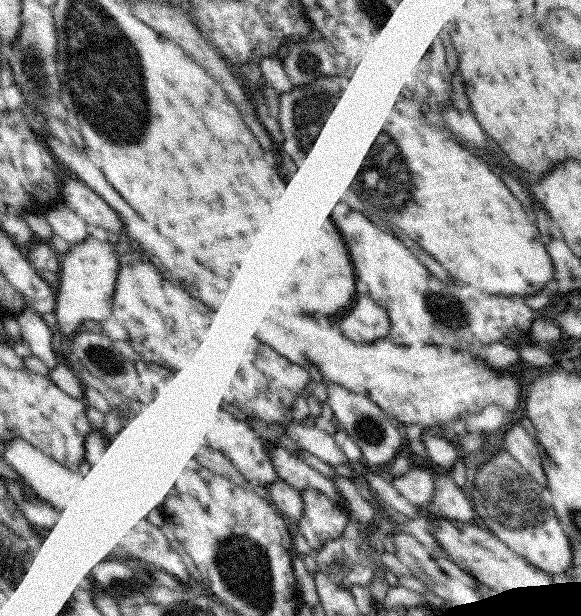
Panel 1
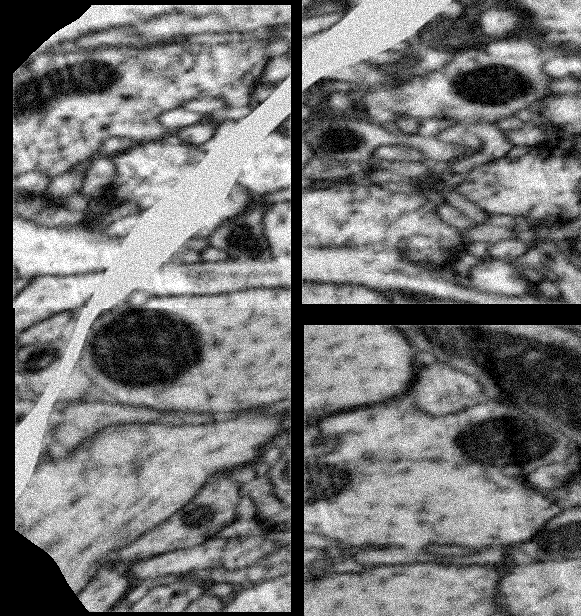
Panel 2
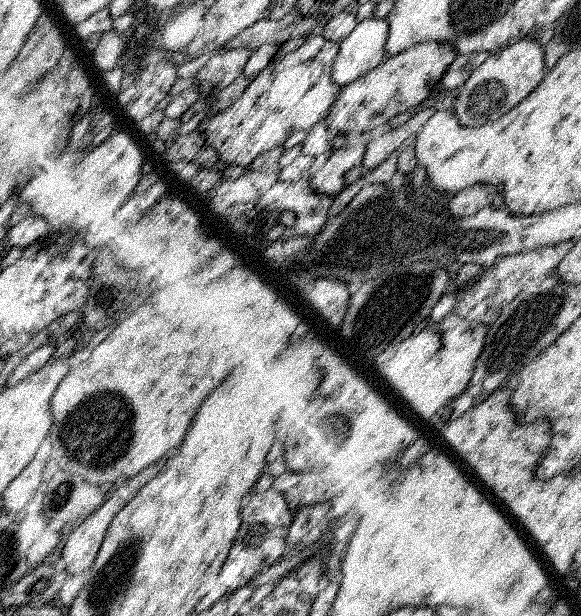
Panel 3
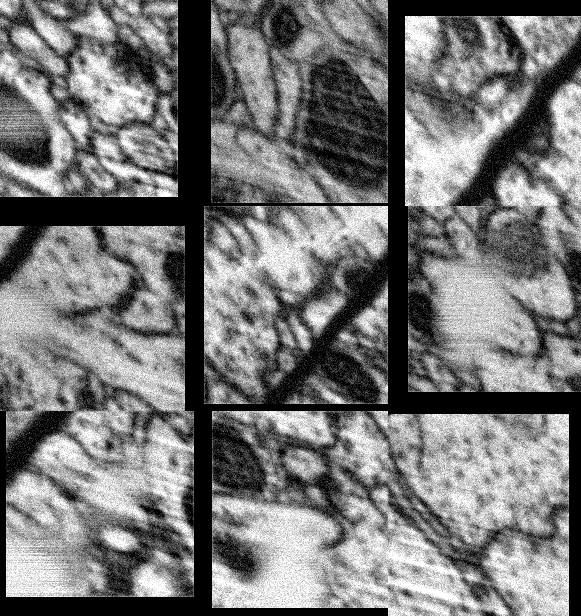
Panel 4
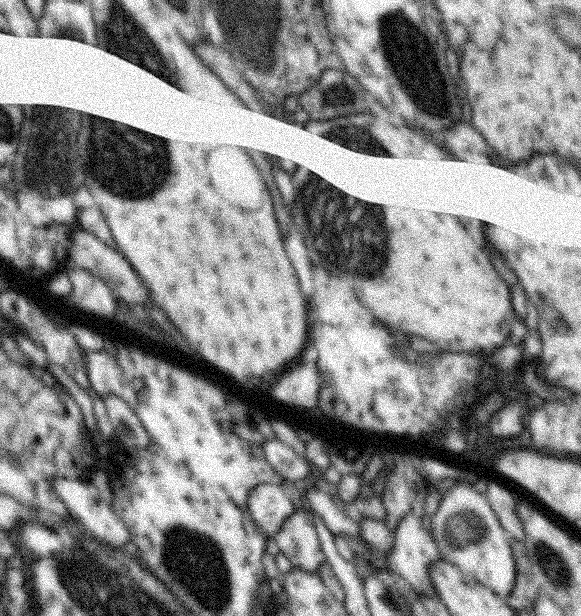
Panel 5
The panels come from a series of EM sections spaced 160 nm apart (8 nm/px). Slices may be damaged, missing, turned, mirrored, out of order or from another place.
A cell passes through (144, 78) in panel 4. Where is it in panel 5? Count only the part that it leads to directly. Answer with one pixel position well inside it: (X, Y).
(299, 540)

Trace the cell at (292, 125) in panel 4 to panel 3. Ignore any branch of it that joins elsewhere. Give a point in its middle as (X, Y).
(18, 496)

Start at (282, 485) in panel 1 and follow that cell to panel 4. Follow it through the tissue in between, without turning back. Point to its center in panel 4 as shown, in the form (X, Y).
(24, 38)

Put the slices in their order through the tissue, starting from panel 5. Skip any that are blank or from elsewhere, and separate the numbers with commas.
5, 1, 4, 2, 3

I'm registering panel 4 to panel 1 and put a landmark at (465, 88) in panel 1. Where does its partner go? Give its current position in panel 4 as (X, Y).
(395, 446)

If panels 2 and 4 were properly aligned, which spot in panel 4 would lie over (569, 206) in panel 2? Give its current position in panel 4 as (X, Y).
(149, 75)

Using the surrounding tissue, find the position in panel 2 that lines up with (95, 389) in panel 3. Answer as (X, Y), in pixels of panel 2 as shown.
(185, 320)

